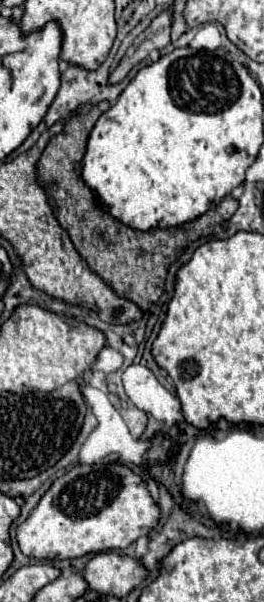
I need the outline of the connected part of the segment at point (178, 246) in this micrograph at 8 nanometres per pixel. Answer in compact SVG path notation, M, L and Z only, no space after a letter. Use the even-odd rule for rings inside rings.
M101 101L101 103L93 105L91 109L71 117L69 123L65 125L63 133L55 135L49 141L41 159L37 161L37 177L39 177L41 185L45 187L49 205L53 207L57 221L69 231L69 237L71 237L75 249L89 263L89 267L101 279L105 279L105 283L119 297L125 297L125 299L137 303L143 311L149 311L149 307L153 303L157 303L165 291L165 277L167 277L169 265L175 263L183 255L187 245L191 245L193 241L197 241L201 237L209 237L209 233L213 233L215 227L223 225L237 211L239 201L235 197L227 195L219 207L207 211L199 219L185 223L181 227L175 227L175 229L159 229L159 235L171 235L171 259L167 263L159 265L159 263L155 263L155 257L149 257L149 255L141 253L141 249L135 249L131 245L129 235L137 235L137 231L133 231L131 227L125 227L109 213L103 213L95 201L93 191L85 185L85 181L81 177L81 161L83 161L85 151L87 151L87 137L93 129L95 121L99 119L99 115L105 113L109 107L111 107L109 101ZM205 217L207 217L207 231L205 231Z

